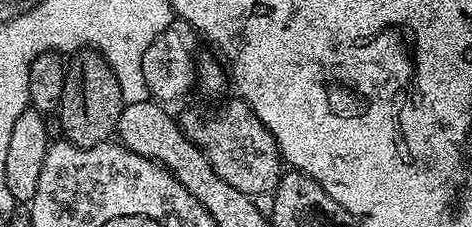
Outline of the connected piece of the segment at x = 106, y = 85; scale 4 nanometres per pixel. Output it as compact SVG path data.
M82 50L71 60L74 61L66 64L64 94L56 113L56 119L62 123L61 135L77 148L107 143L117 133L124 107L120 82L99 52Z

